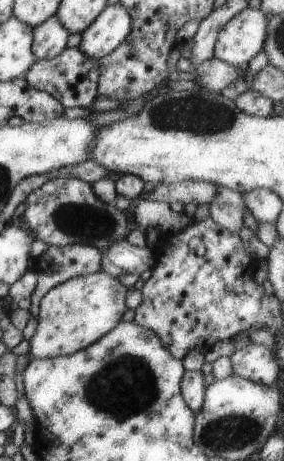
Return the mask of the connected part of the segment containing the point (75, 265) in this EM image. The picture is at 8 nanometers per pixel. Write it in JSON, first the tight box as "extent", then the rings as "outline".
{"extent":[27,244,101,319],"outline":[[[70,244],[65,246],[48,246],[46,251],[35,259],[32,268],[37,277],[37,284],[34,291],[29,295],[31,304],[27,311],[37,319],[39,303],[49,289],[56,287],[59,283],[66,281],[74,276],[85,276],[101,269],[101,251],[91,245]]]}

